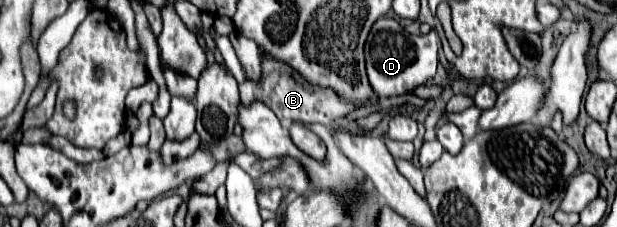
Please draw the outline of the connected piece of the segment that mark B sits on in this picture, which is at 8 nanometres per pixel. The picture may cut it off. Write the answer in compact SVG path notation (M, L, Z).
M262 53L262 79L260 79L260 83L248 81L248 83L240 85L240 101L254 103L254 99L258 99L260 103L266 103L266 107L270 107L276 113L276 117L280 119L280 123L284 127L290 127L290 121L322 123L328 127L338 117L344 117L346 113L350 113L354 109L350 103L338 99L338 95L332 89L320 89L316 85L306 83L286 63L280 63L264 53Z

